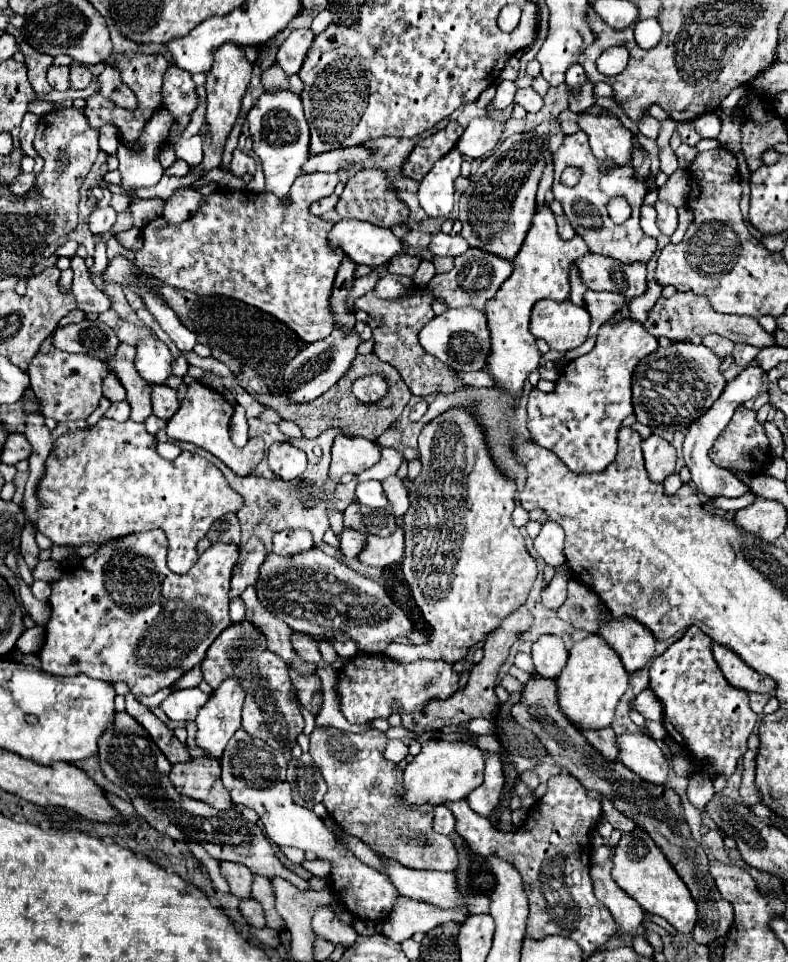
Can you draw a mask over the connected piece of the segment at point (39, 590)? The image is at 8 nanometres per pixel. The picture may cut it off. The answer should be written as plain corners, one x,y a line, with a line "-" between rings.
35,580
31,589
34,596
41,601
48,601
51,595
51,585
40,580

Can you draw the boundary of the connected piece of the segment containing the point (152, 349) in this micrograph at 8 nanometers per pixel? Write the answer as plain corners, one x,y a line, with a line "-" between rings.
145,336
135,346
135,368
149,384
159,384
171,374
169,348
157,336

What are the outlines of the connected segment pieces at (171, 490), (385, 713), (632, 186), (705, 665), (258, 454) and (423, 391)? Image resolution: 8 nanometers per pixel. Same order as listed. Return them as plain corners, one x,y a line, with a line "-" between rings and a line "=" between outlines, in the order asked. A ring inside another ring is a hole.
101,418
93,428
65,434
55,442
55,448
45,462
45,474
37,486
37,500
37,530
59,546
101,544
111,538
161,528
169,540
167,566
175,574
185,574
197,562
199,554
195,546
207,534
211,524
219,516
241,508
239,496
229,488
215,464
193,452
181,452
175,460
165,460
157,454
157,438
145,430
145,424
135,424
131,420
121,424
109,418
=
357,654
343,662
337,672
337,694
343,716
351,724
365,724
375,718
389,718
393,704
399,702
403,712
419,712
431,700
447,700
459,688
459,674
443,660
417,660
399,664
385,654
=
557,156
553,194
563,204
565,216
569,218
571,226
575,228
575,232
587,242
589,250
593,254
603,254
603,256
615,258
615,260
619,260
623,264
633,264
633,262
647,264
651,260
653,252
657,250
657,240
649,238
639,226
639,208
641,208
649,188
647,188
645,182
637,180
633,164
627,162
627,166
625,164
617,164
615,166
615,162
613,162
613,166
611,166
611,164
605,164
603,160
595,158
595,164
591,164
591,162
583,164
583,174
581,174
579,182
573,188
563,186
561,180
559,180
559,176
565,170
565,166
569,166
569,162
561,162
559,164
559,156
-
615,196
623,196
629,202
631,210
633,210
631,218
625,220
623,224
613,224
613,220
607,214
607,202
611,198
615,198
=
691,626
683,638
679,638
659,658
655,658
651,662
649,676
651,676
651,690
663,704
663,714
665,714
663,726
669,732
671,740
685,746
693,754
693,760
699,764
699,770
705,776
713,778
717,774
723,774
725,778
729,778
735,770
737,760
747,752
747,738
755,728
757,714
749,708
747,692
733,688
723,678
723,674
711,654
711,646
713,646
711,640
701,630
695,630
=
187,380
187,394
185,394
179,410
167,422
165,432
167,432
167,436
171,440
191,442
191,444
197,444
197,446
205,448
207,452
217,456
225,466
229,466
237,476
247,476
261,462
261,458
265,454
263,440
261,438
253,438
243,448
237,448
231,442
231,436
229,436
231,414
233,414
233,406
223,398
221,392
201,384
197,380
=
413,288
413,290
409,290
409,294
403,294
395,300
383,300
375,294
375,290
371,290
355,300
356,309
365,310
371,318
381,320
381,324
373,330
373,342
375,342
373,352
377,354
377,358
381,362
387,362
393,368
397,368
397,372
409,386
411,394
419,396
419,398
425,398
429,394
439,394
439,392
451,394
451,392
467,386
467,384
463,384
463,380
457,376
457,372
453,368
445,366
435,356
427,354
417,340
419,330
435,316
431,310
433,300
435,300
433,294
425,288

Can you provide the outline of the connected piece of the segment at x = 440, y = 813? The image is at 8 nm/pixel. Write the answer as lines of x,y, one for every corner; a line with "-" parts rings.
435,806
435,818
433,818
433,830
439,834
449,836
455,828
455,818
447,806

